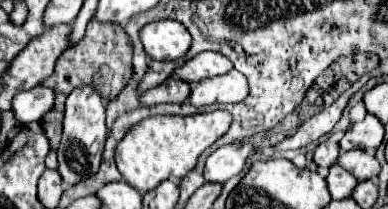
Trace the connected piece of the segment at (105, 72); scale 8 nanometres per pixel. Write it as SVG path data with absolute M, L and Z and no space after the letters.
M91 20L87 24L87 32L79 44L75 44L71 50L65 50L59 56L59 62L55 64L55 72L43 82L45 86L51 86L55 90L55 106L41 118L41 126L49 138L51 148L59 146L61 138L61 120L63 120L63 108L65 108L65 98L71 94L73 88L77 86L93 86L99 90L103 98L115 98L121 88L127 84L131 78L131 54L133 46L127 34L123 32L121 26L115 24L101 24L97 20Z

